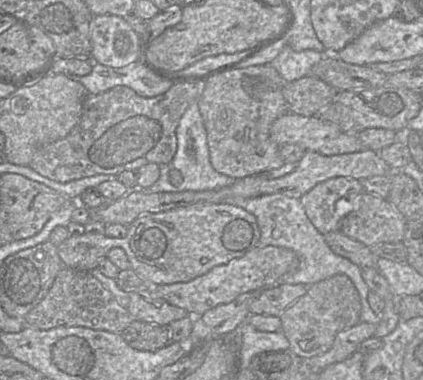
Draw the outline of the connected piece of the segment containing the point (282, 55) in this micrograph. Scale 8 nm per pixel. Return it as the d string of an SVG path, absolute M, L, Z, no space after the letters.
M285 45L270 65L285 82L293 82L309 75L312 67L324 57L324 54L314 50L296 52L289 45Z

